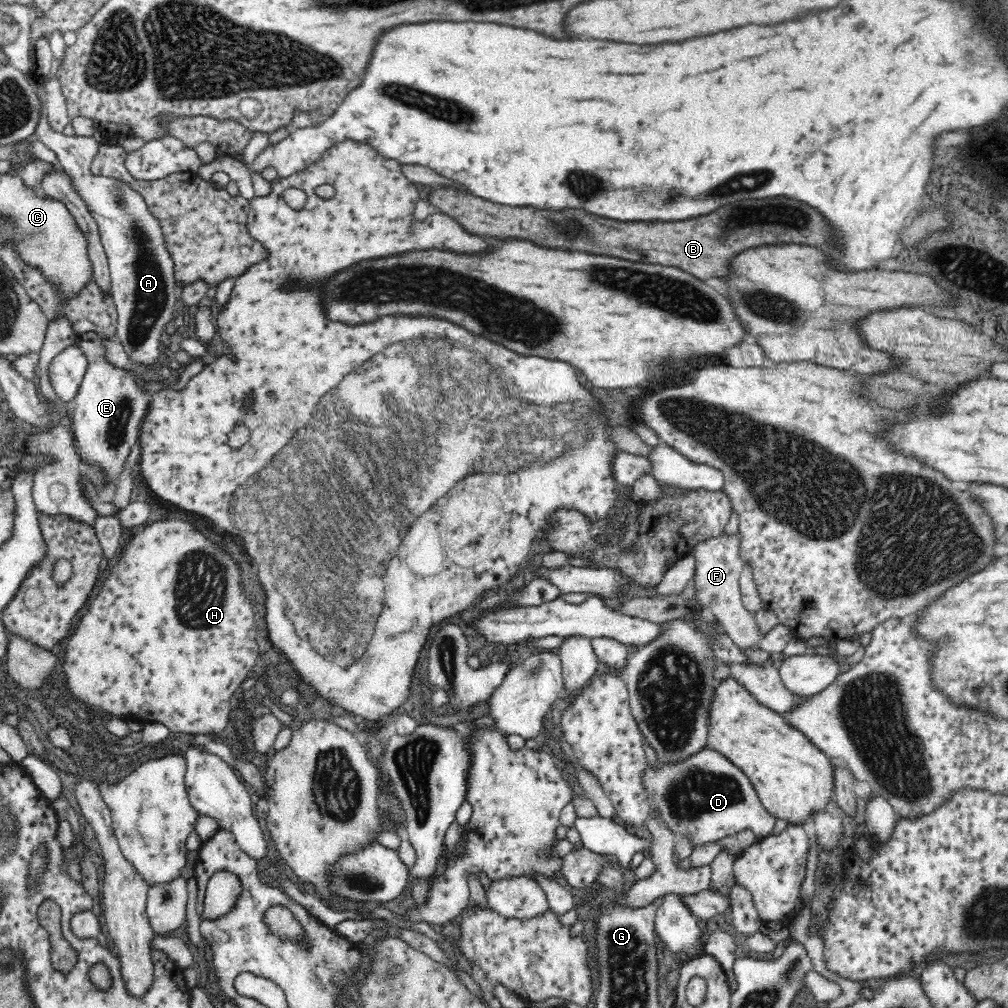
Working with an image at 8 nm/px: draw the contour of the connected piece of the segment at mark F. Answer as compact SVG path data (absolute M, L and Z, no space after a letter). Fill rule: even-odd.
M722 531L716 536L699 540L690 554L695 558L694 577L696 577L698 603L709 615L716 616L716 619L722 623L722 627L726 629L727 636L742 653L746 653L746 650L761 650L768 655L781 654L788 641L795 636L794 631L778 623L770 632L762 632L754 614L742 605L738 578L745 564L740 555L740 531L734 534L726 534Z

